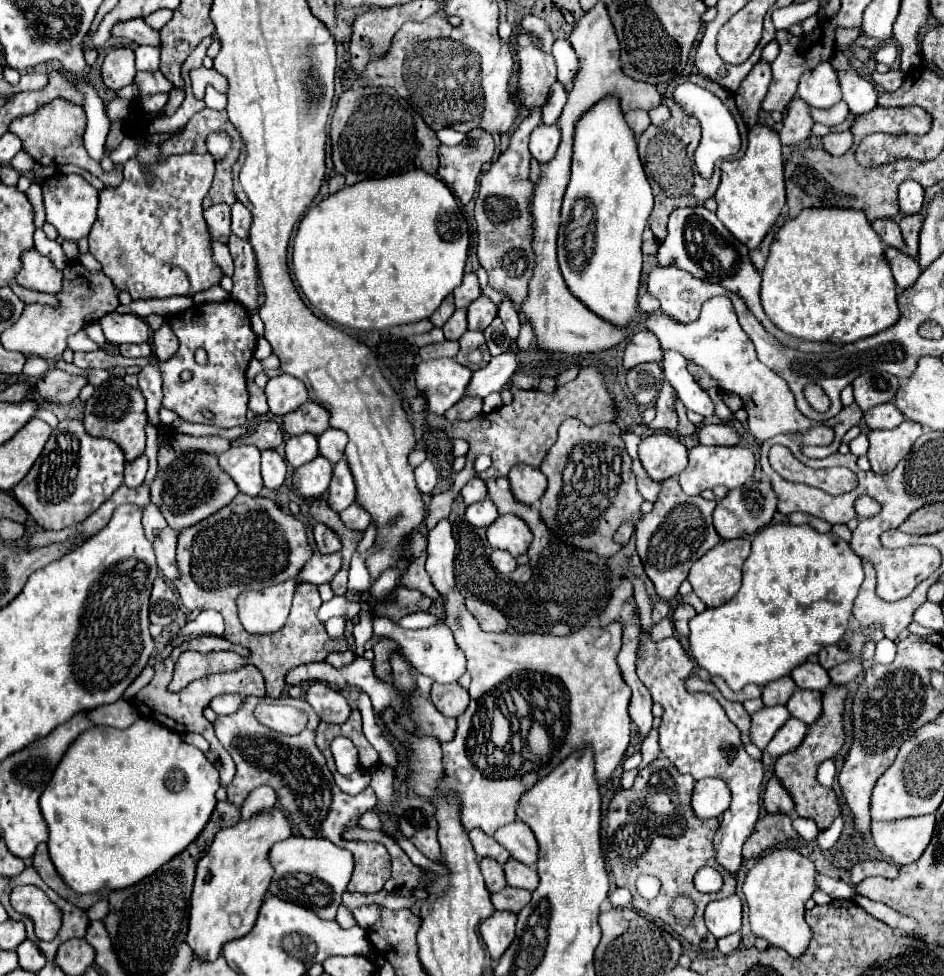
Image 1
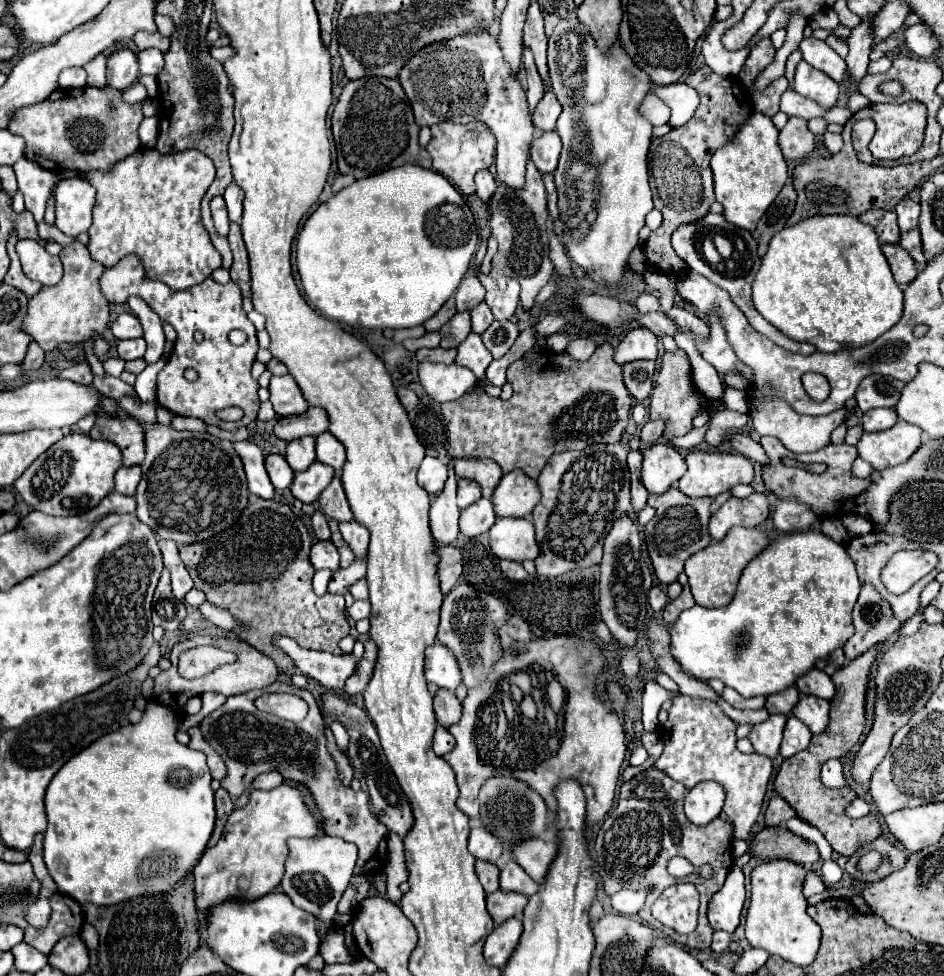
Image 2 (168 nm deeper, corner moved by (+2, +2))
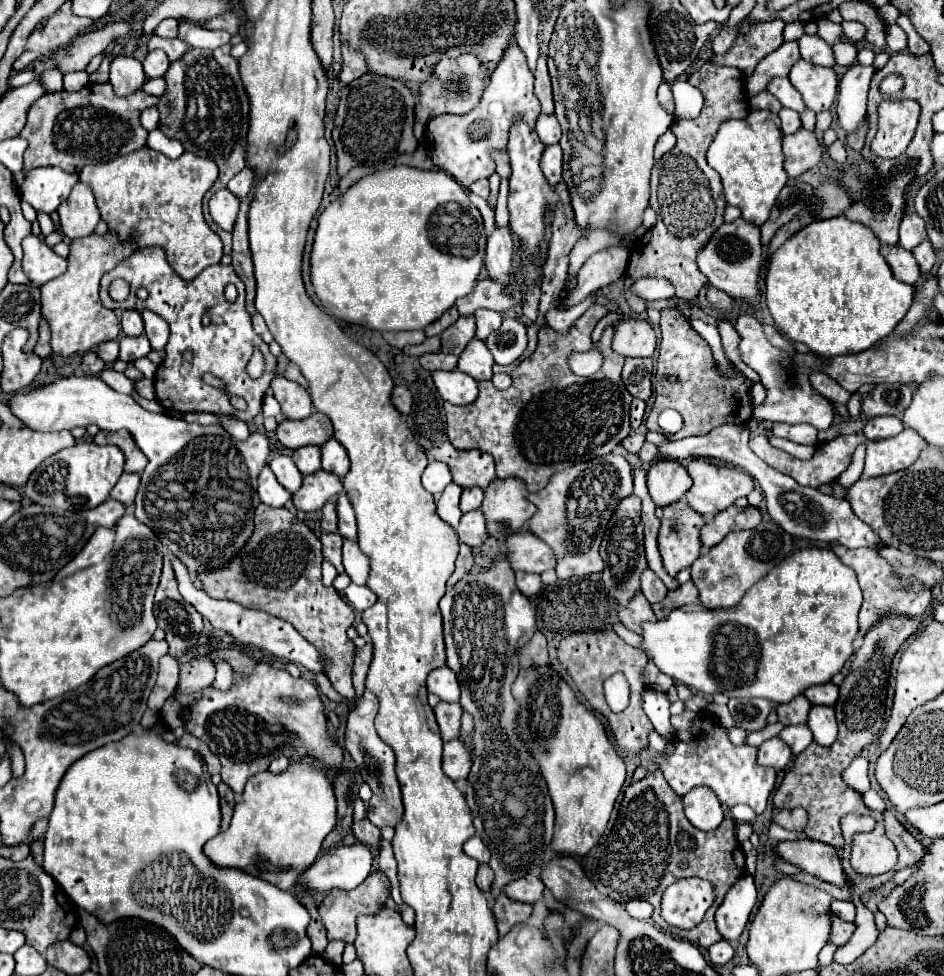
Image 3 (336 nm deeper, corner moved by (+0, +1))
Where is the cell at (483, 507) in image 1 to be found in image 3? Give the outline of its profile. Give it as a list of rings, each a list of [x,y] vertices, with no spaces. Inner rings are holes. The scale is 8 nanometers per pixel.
[[[481,509],[469,511],[461,517],[459,529],[457,529],[459,541],[469,545],[469,547],[479,547],[487,541],[489,533],[487,533],[487,525],[485,525],[485,515]]]

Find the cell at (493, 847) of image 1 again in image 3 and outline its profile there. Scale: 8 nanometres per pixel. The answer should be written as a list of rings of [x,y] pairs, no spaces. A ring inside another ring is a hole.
[[[475,835],[475,837],[471,837],[467,843],[465,843],[465,853],[469,855],[469,857],[473,857],[473,859],[477,859],[479,863],[489,863],[489,859],[491,859],[491,853],[489,853],[489,849],[483,845],[483,841]]]

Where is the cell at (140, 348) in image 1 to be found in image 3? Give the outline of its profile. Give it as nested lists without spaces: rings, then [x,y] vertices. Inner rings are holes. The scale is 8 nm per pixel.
[[[139,335],[139,337],[123,337],[121,341],[121,353],[119,353],[119,359],[123,361],[135,361],[139,357],[145,357],[151,347],[149,347],[149,341],[145,335]]]

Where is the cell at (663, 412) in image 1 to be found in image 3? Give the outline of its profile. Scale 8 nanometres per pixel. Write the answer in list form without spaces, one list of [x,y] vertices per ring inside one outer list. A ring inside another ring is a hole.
[[[645,441],[645,443],[643,443],[643,447],[641,447],[641,451],[639,451],[639,457],[641,457],[641,461],[643,461],[643,463],[647,463],[647,465],[649,465],[649,463],[653,463],[653,461],[657,459],[657,453],[659,453],[659,451],[657,451],[657,447],[655,447],[653,443]]]

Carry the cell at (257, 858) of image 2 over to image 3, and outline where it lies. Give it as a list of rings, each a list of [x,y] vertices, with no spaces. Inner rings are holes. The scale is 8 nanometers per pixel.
[[[291,763],[289,769],[281,775],[263,771],[247,781],[243,801],[235,805],[229,829],[215,835],[203,847],[203,853],[219,869],[241,869],[285,891],[287,887],[295,885],[295,877],[299,877],[299,873],[317,859],[323,839],[335,827],[335,813],[337,807],[333,787],[323,769],[317,769],[307,763]]]

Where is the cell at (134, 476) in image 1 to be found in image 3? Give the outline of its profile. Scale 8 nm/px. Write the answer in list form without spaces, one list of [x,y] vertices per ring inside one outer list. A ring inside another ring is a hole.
[[[123,473],[117,481],[117,485],[111,491],[111,497],[125,503],[125,505],[133,505],[135,495],[137,495],[137,487],[139,487],[139,473]]]

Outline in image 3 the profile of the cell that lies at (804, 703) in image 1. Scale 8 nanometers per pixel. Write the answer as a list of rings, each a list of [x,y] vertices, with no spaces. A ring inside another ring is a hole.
[[[813,705],[809,711],[809,721],[807,721],[813,741],[819,745],[831,745],[837,739],[837,721],[835,721],[835,711],[833,707],[825,705]]]

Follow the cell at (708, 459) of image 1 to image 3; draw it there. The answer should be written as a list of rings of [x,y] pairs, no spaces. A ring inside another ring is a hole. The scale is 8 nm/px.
[[[693,459],[693,461],[689,461],[687,471],[693,479],[693,487],[685,493],[685,499],[707,521],[711,521],[711,517],[715,517],[719,511],[733,505],[737,497],[749,495],[751,489],[753,489],[753,477],[747,471],[741,471],[741,469],[731,467],[731,465],[715,465],[715,463],[709,463],[709,461]]]

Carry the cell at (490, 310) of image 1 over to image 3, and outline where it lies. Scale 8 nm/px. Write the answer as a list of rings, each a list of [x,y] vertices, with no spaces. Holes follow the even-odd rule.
[[[477,309],[475,319],[477,319],[477,337],[483,341],[501,325],[501,313],[489,309]]]

